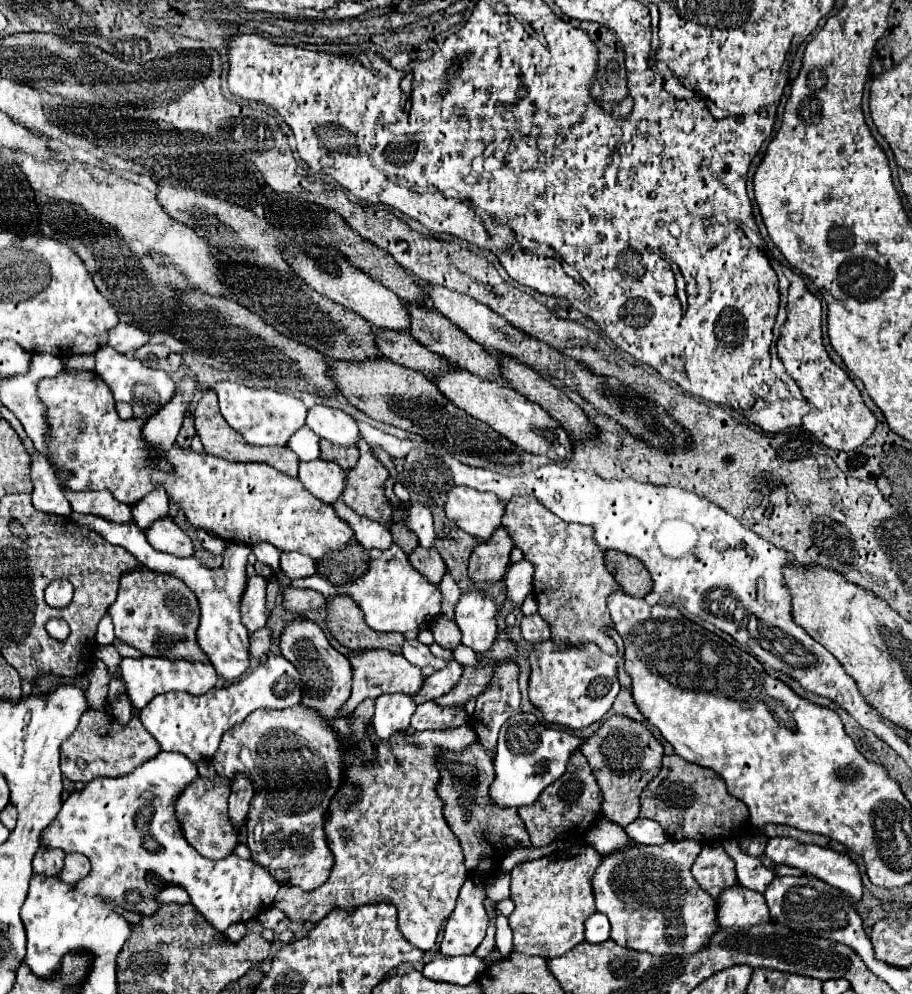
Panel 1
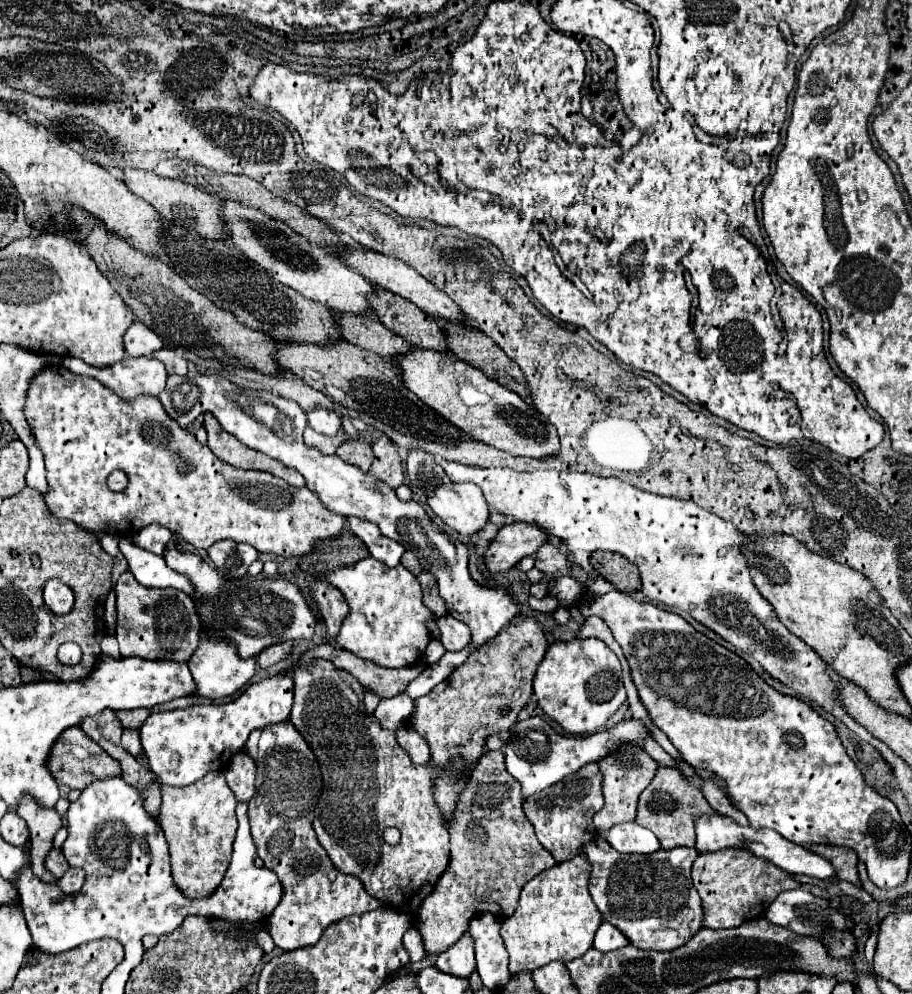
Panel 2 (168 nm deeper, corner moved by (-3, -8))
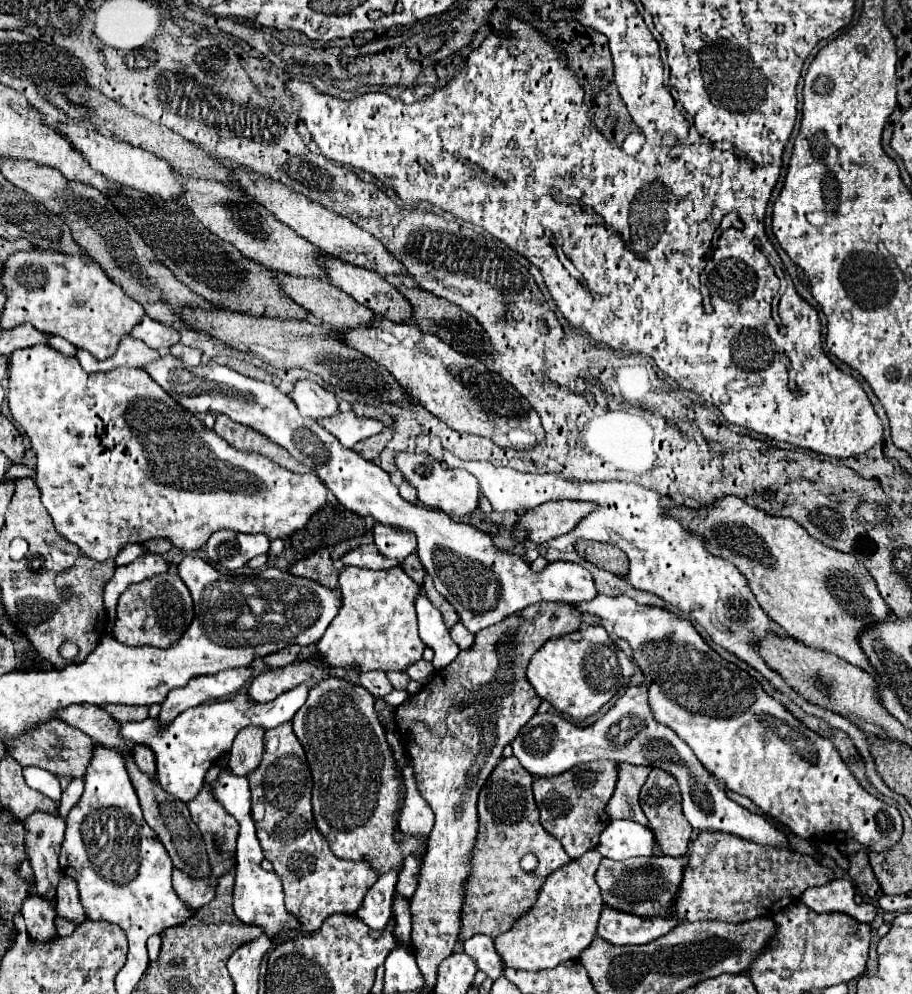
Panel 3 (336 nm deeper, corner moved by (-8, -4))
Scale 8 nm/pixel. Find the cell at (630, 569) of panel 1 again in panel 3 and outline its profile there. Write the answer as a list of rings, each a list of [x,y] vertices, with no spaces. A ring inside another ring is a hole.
[[[583,540],[577,542],[577,550],[579,550],[579,556],[599,566],[601,570],[627,576],[627,554],[623,550],[603,542],[583,542]]]

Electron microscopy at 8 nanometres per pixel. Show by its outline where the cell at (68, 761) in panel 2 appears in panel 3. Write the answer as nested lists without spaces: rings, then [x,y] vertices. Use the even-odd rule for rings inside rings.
[[[59,718],[49,720],[47,724],[31,732],[25,732],[19,738],[9,740],[9,752],[21,766],[39,766],[55,776],[67,776],[67,778],[85,778],[87,762],[91,762],[95,746],[97,744],[91,740],[91,736],[79,732],[77,728],[69,726]]]

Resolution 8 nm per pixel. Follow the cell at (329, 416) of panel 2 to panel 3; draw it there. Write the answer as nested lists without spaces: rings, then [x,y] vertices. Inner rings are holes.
[[[299,380],[289,394],[293,402],[297,404],[299,412],[303,416],[309,416],[313,420],[333,416],[337,412],[337,398],[333,392],[321,388],[313,380]]]

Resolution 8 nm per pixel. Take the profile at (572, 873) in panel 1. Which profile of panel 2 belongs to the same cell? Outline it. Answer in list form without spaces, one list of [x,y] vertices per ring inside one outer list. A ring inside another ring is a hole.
[[[580,854],[568,862],[540,872],[536,878],[526,882],[520,892],[516,912],[502,920],[500,928],[500,936],[504,938],[510,954],[512,974],[532,972],[554,960],[570,962],[592,948],[592,938],[602,924],[602,914],[588,894],[590,870],[592,866],[588,858]]]

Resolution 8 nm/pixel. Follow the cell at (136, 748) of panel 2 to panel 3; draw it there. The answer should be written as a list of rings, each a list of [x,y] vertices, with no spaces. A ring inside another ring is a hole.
[[[135,744],[135,746],[133,746],[133,758],[135,758],[137,766],[139,766],[145,774],[149,774],[151,778],[155,778],[155,756],[153,756],[151,748],[147,748],[147,746],[143,746],[143,744]]]

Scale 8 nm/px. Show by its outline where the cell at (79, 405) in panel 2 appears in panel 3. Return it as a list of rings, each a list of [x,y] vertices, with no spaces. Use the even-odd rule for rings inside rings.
[[[37,344],[27,350],[17,350],[11,354],[11,378],[7,388],[7,404],[11,408],[13,418],[23,426],[27,432],[35,452],[37,452],[37,484],[41,490],[41,502],[51,514],[55,528],[59,534],[63,534],[69,542],[77,544],[85,556],[93,560],[109,560],[115,558],[123,544],[139,544],[151,538],[169,538],[173,546],[181,550],[201,550],[213,532],[217,530],[235,530],[241,534],[265,534],[269,540],[277,538],[289,538],[297,530],[303,530],[311,516],[327,506],[329,502],[329,490],[325,484],[317,478],[315,472],[309,474],[295,474],[285,468],[279,468],[275,462],[271,462],[265,456],[259,454],[247,454],[239,452],[233,446],[229,446],[223,438],[219,438],[213,430],[205,428],[191,412],[187,412],[183,406],[179,406],[143,368],[115,368],[111,372],[97,372],[87,374],[77,358],[67,358],[53,350],[47,344]]]

